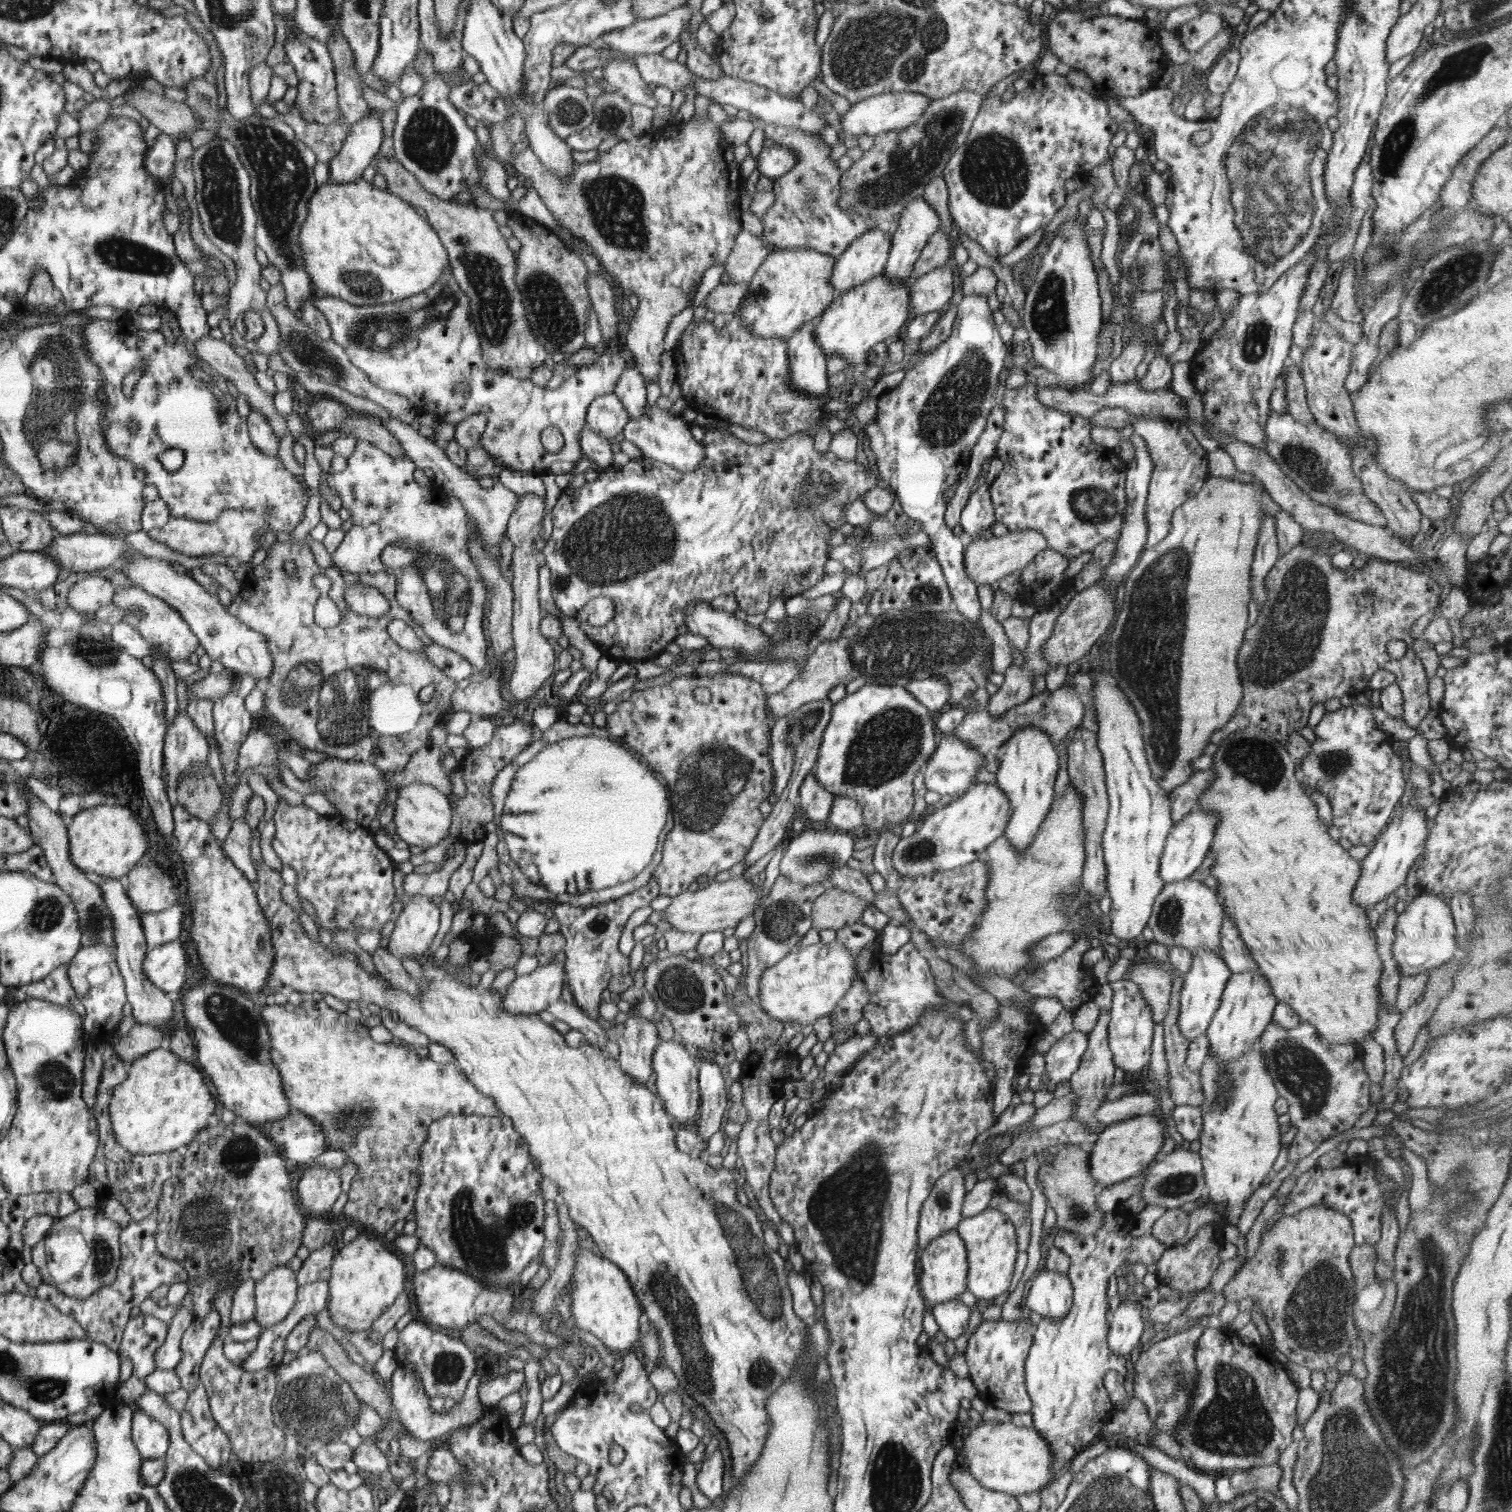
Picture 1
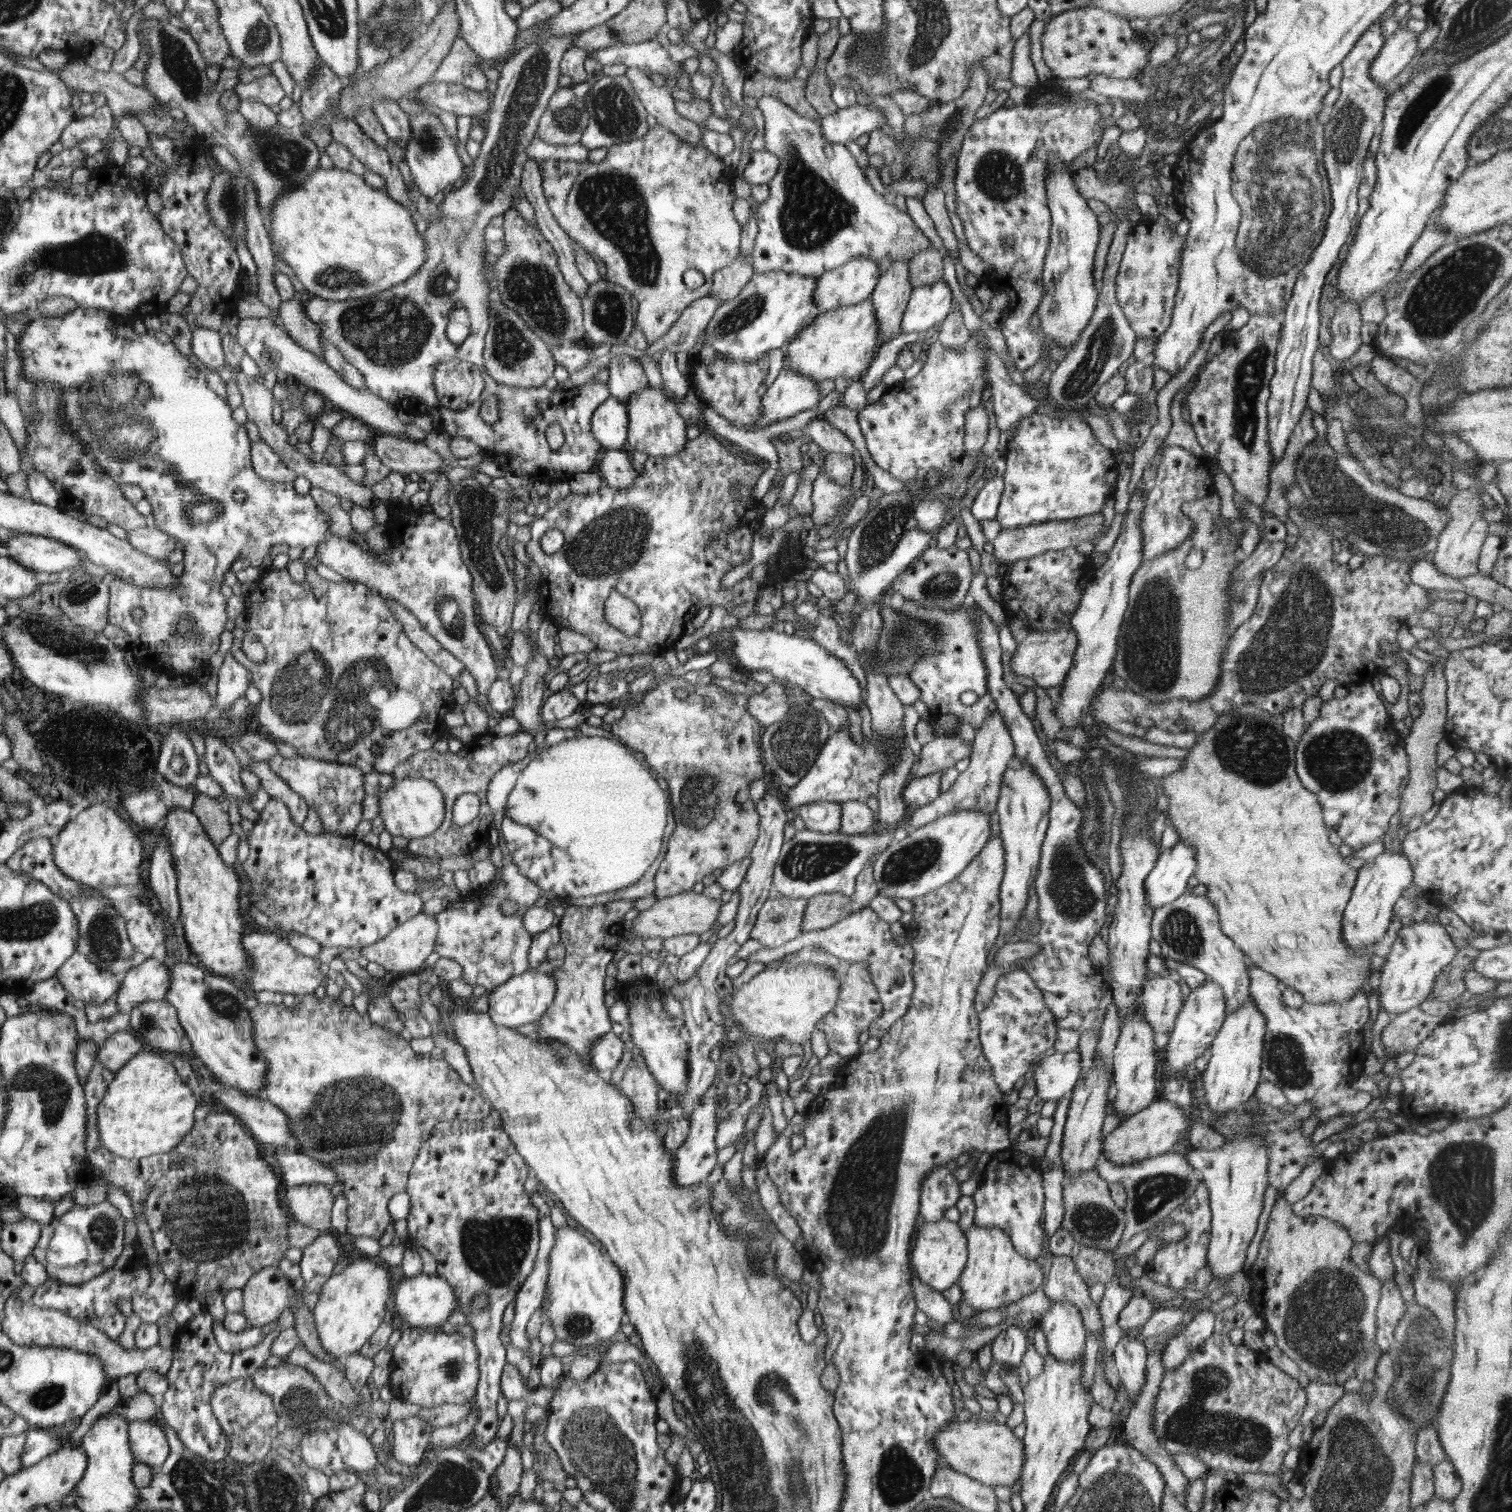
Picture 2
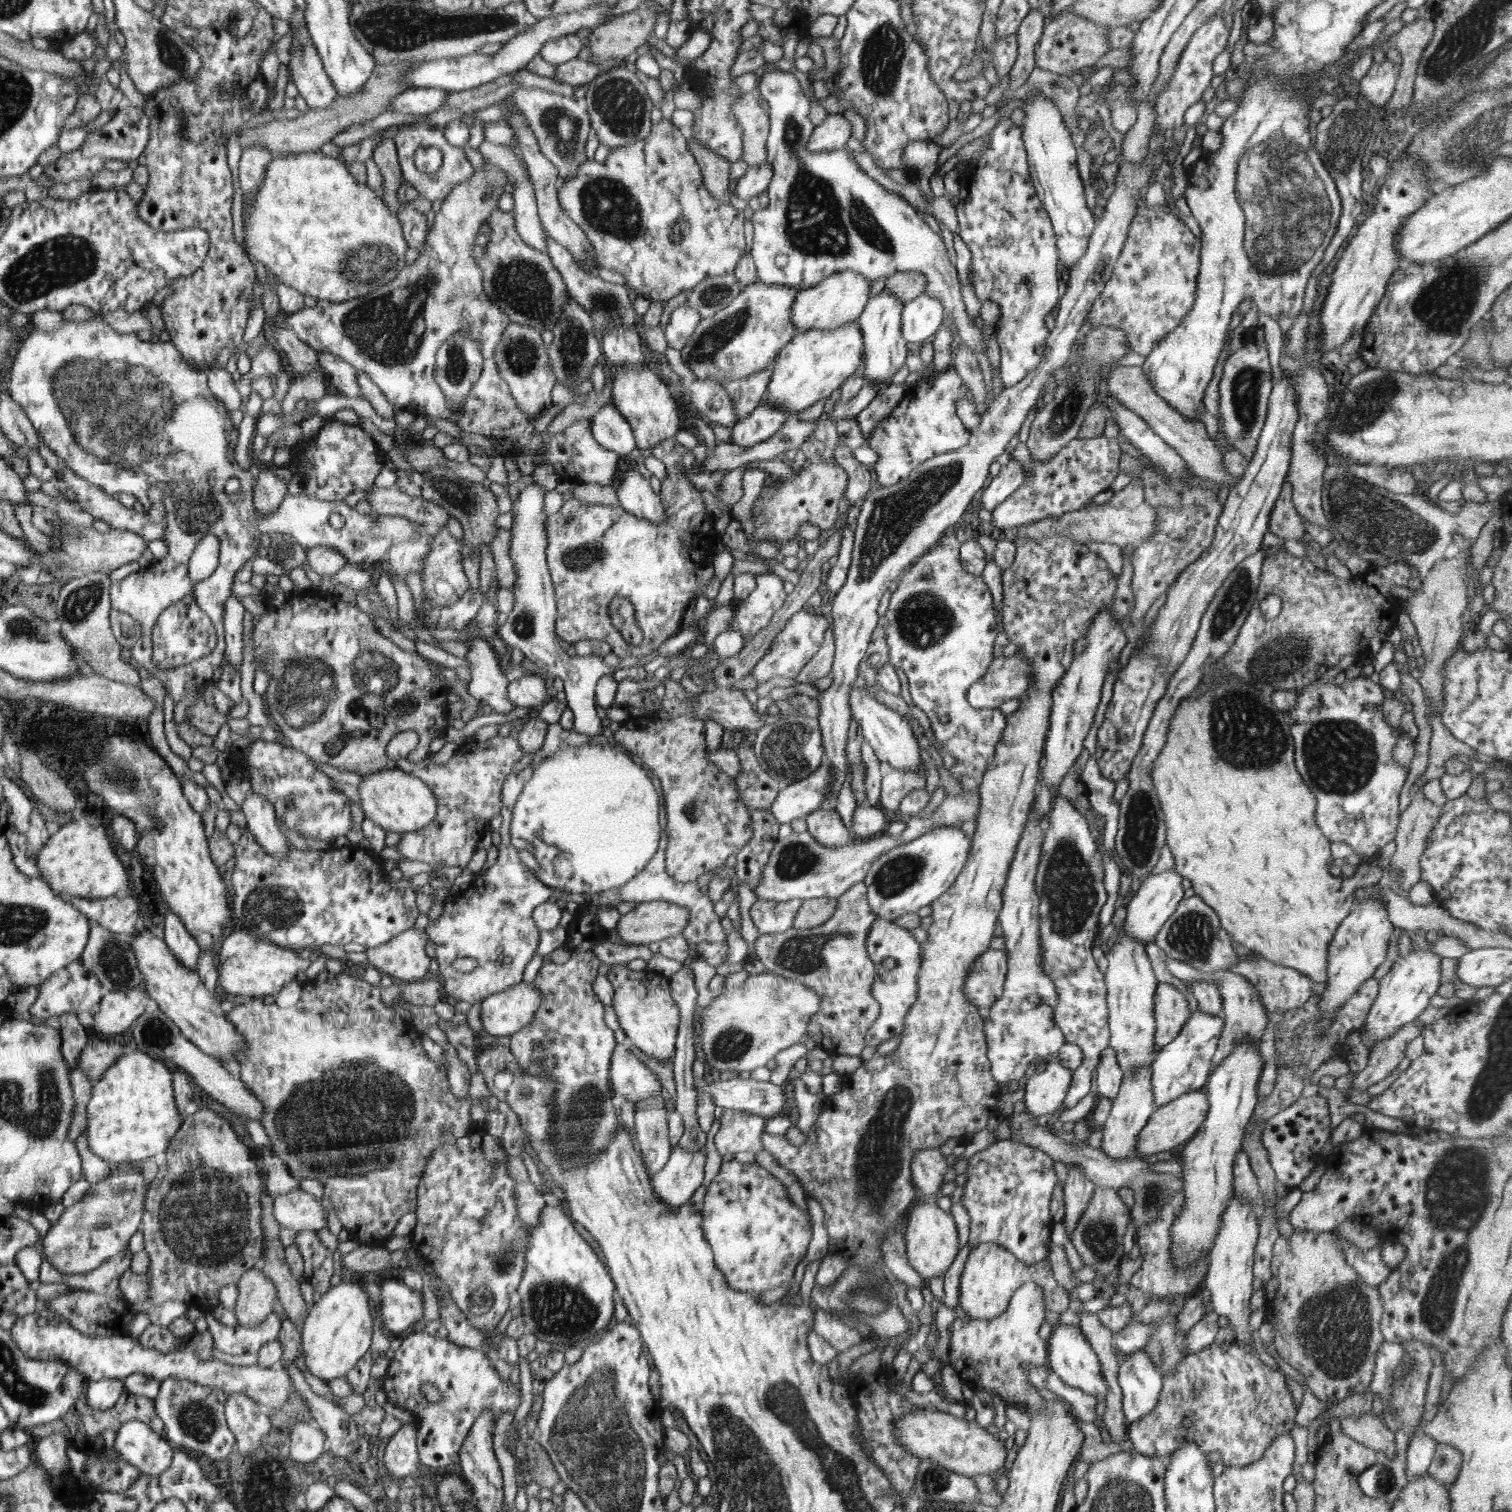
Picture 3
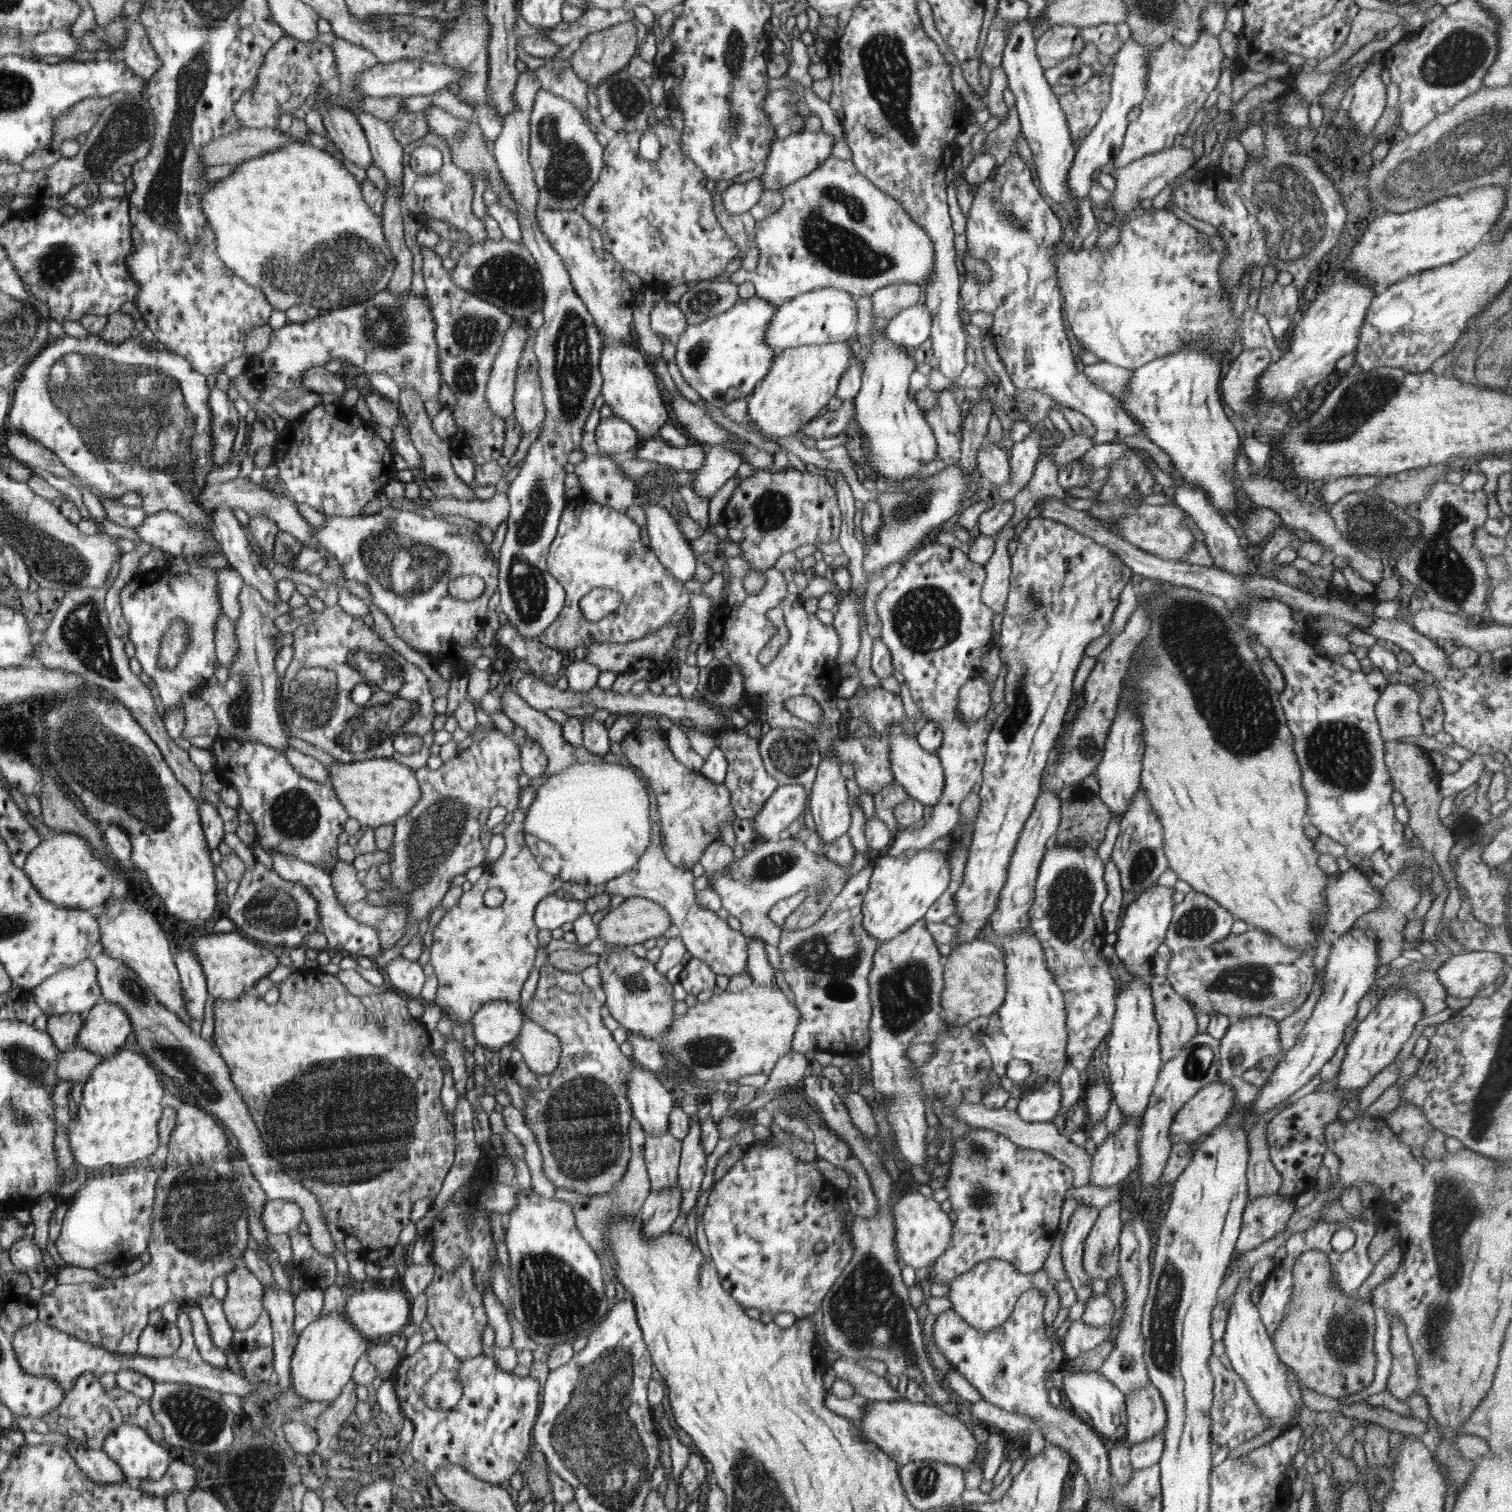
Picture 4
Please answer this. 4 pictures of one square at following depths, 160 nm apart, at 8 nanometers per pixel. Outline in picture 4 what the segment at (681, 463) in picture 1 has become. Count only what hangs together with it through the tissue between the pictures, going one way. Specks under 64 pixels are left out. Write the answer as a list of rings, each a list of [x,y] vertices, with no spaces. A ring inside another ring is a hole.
[[[606,344],[600,363],[602,377],[605,378],[602,396],[613,414],[628,421],[638,435],[642,438],[648,438],[648,436],[657,438],[660,427],[668,422],[670,414],[666,410],[666,402],[658,388],[656,376],[646,364],[648,362],[640,354],[640,350],[634,350],[630,345]]]

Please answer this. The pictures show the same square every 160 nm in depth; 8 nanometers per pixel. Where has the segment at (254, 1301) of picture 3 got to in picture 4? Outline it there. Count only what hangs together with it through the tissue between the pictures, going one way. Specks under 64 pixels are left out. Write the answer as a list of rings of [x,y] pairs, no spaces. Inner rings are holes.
[[[243,1264],[227,1275],[226,1280],[226,1297],[221,1302],[223,1314],[233,1331],[246,1330],[262,1313],[264,1285]]]

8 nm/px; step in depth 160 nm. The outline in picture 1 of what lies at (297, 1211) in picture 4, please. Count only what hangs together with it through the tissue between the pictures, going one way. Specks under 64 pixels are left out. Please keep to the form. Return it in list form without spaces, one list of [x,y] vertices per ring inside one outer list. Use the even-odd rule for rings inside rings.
[[[312,1165],[305,1169],[298,1182],[297,1196],[312,1218],[326,1217],[340,1194],[340,1169]]]

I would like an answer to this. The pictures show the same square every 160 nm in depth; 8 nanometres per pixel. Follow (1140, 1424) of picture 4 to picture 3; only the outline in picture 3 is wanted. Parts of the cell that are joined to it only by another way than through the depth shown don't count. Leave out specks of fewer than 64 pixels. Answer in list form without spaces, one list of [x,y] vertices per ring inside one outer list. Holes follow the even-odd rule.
[[[1146,1352],[1121,1356],[1117,1379],[1123,1394],[1123,1414],[1127,1426],[1142,1420],[1156,1408],[1163,1380]]]

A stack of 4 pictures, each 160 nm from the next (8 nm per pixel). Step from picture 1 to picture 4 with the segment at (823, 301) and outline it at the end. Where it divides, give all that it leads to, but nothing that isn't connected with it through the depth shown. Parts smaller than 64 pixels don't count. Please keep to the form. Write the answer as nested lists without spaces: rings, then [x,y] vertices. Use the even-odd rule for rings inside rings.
[[[758,295],[738,298],[726,312],[698,325],[689,325],[676,339],[676,365],[684,382],[714,408],[723,408],[734,400],[747,399],[756,384],[766,377],[774,350],[764,344],[764,333],[777,307]]]

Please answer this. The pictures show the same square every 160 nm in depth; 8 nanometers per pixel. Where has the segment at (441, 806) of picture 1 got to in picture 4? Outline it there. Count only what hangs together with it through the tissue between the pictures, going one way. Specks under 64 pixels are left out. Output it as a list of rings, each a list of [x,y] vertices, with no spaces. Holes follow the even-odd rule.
[[[392,758],[335,763],[328,770],[330,784],[337,792],[338,800],[345,805],[350,818],[356,819],[362,827],[376,829],[378,826],[394,825],[420,803],[422,791],[419,780],[414,778],[414,772],[408,770],[408,766]]]

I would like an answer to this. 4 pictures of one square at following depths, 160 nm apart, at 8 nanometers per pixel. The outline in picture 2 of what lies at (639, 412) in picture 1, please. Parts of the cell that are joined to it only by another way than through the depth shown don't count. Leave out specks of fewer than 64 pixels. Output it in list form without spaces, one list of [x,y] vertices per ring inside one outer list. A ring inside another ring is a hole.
[[[624,354],[614,356],[608,365],[610,379],[607,388],[612,397],[626,404],[628,397],[649,386],[644,366],[637,362],[632,356]]]

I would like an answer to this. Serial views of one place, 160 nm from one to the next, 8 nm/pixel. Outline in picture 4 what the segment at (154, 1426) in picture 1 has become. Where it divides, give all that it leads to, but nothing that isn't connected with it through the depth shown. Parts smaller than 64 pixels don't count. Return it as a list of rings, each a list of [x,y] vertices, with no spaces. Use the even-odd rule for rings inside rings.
[[[118,1426],[108,1433],[104,1439],[102,1450],[107,1452],[123,1468],[123,1473],[131,1485],[146,1479],[150,1482],[160,1480],[170,1464],[168,1462],[170,1454],[158,1442],[151,1439],[146,1429],[138,1426]]]

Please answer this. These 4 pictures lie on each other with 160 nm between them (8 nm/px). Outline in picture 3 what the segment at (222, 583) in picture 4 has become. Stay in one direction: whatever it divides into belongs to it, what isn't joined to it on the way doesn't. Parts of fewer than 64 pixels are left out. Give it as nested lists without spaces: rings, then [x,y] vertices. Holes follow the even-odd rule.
[[[230,594],[225,604],[224,627],[225,627],[225,660],[233,666],[240,668],[242,664],[242,632],[244,632],[244,616],[246,608],[240,598]]]

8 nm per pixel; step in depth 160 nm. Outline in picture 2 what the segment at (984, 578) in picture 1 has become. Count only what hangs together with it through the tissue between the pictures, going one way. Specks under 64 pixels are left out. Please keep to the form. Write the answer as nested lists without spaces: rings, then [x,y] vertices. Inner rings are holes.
[[[1097,512],[1097,514],[1083,516],[1082,518],[1050,520],[1017,529],[1001,529],[999,535],[990,542],[989,550],[995,558],[995,562],[1012,565],[1014,562],[1038,556],[1046,551],[1062,550],[1086,541],[1090,541],[1095,545],[1096,543],[1093,543],[1093,539],[1097,532],[1102,529],[1102,522],[1102,513]]]

